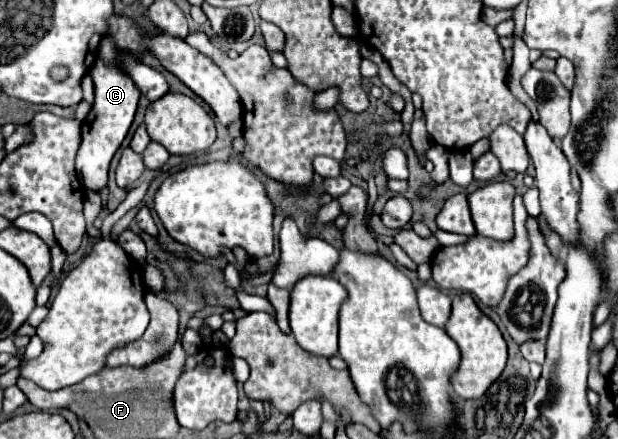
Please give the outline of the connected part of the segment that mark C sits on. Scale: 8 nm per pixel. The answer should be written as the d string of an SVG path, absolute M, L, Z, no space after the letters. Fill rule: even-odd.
M95 61L93 69L91 69L91 77L93 77L95 98L89 115L83 121L83 141L77 151L75 169L79 173L81 183L87 189L99 191L101 187L107 185L109 163L111 163L115 151L121 147L121 143L133 123L141 91L137 89L135 81L131 81L131 77L127 73L123 73L117 65L107 65L105 61Z

